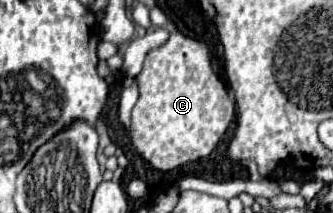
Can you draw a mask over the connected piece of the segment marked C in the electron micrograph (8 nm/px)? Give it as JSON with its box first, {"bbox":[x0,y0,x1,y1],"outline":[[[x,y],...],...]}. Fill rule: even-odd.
{"bbox":[123,31,235,171],"outline":[[[173,31],[165,45],[147,53],[139,75],[123,81],[139,87],[139,99],[131,113],[133,147],[159,171],[207,157],[235,119],[235,101],[213,73],[207,45],[179,31]]]}

